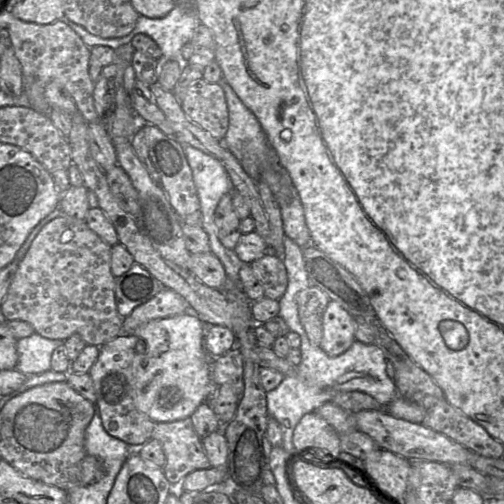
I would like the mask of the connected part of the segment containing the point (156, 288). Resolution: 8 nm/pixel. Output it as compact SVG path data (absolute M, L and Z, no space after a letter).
M133 263L130 269L115 278L117 312L125 318L138 306L152 299L165 288L147 269Z

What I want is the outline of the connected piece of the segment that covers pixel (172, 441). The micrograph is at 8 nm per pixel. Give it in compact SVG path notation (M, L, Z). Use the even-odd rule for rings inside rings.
M190 418L156 423L151 438L162 445L166 457L163 472L174 488L189 473L211 467L202 439L197 435Z

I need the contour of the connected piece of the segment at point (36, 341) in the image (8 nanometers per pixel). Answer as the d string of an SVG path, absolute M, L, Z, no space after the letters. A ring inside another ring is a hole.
M37 333L17 340L18 361L15 369L25 375L51 370L51 356L64 341L45 338Z

